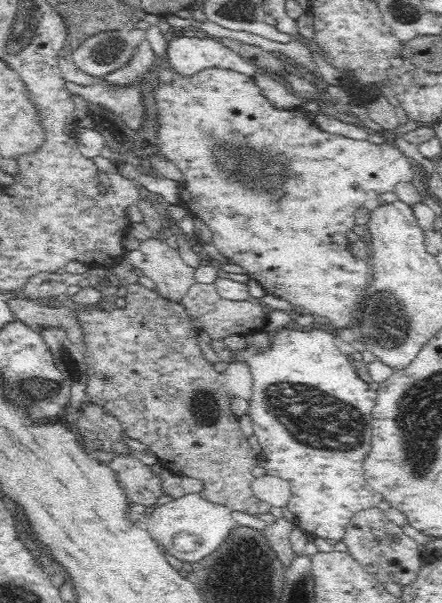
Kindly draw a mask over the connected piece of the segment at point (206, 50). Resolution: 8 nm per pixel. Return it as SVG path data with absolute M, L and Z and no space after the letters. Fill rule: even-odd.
M187 36L172 37L167 42L167 54L172 73L192 76L203 69L229 69L251 78L258 72L264 72L260 66L251 66L233 49L225 47L217 38Z

